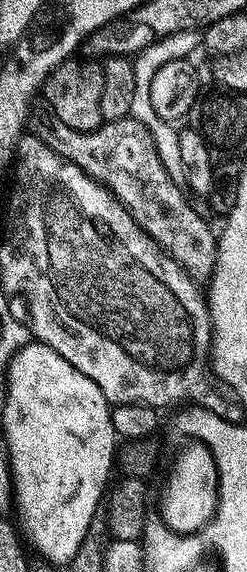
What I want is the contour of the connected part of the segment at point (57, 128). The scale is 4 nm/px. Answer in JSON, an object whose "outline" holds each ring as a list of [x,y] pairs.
{"outline":[[[34,108],[29,111],[27,130],[32,137],[43,140],[43,144],[47,144],[51,152],[63,156],[71,164],[78,166],[87,176],[91,176],[100,186],[105,187],[125,206],[129,215],[139,224],[139,228],[143,228],[143,232],[147,232],[147,236],[151,236],[155,244],[159,244],[165,253],[172,256],[187,272],[189,278],[198,284],[209,282],[217,259],[218,235],[205,223],[204,216],[189,203],[190,195],[184,189],[177,190],[178,183],[167,172],[167,168],[163,168],[163,160],[159,160],[159,152],[155,152],[155,140],[151,132],[147,132],[147,128],[139,124],[139,120],[130,116],[110,122],[102,121],[95,130],[76,130],[56,121],[48,109]]]}

